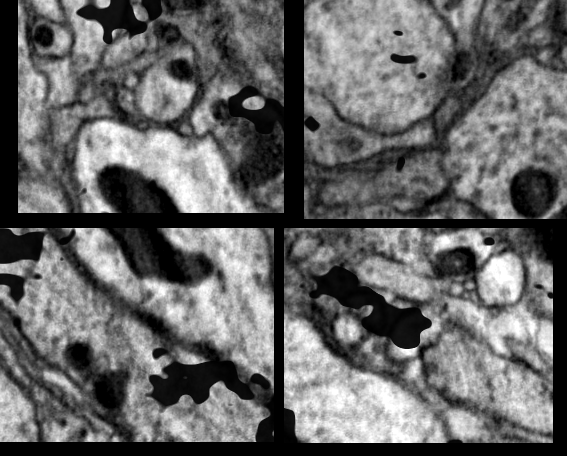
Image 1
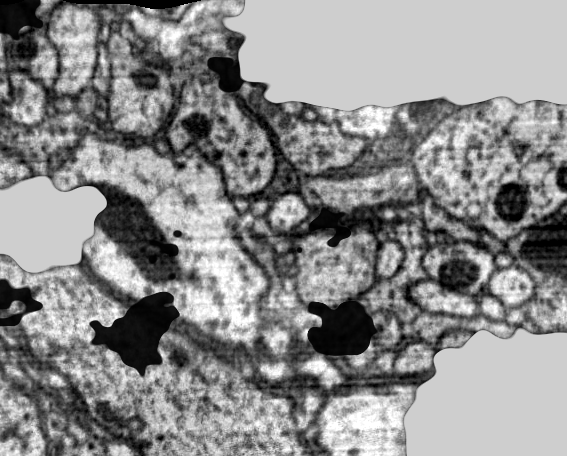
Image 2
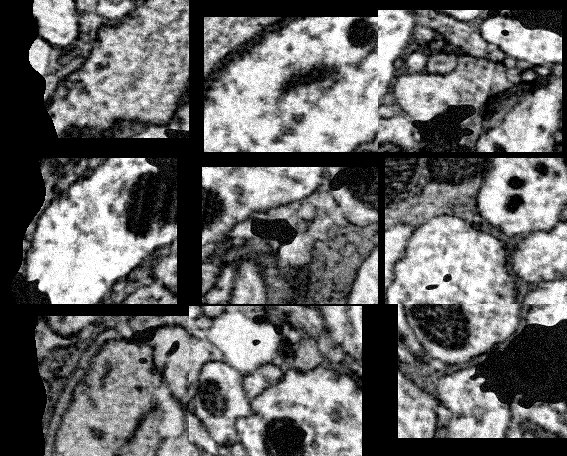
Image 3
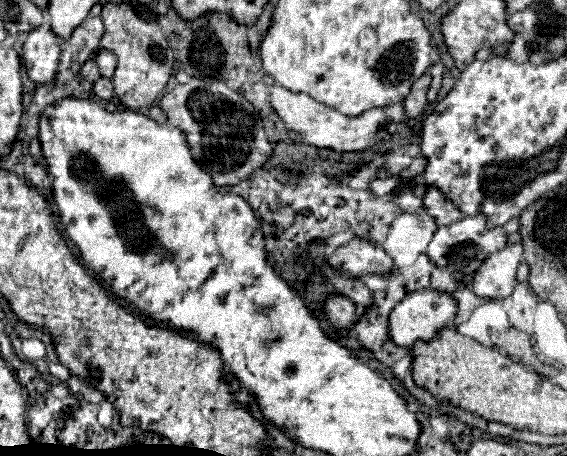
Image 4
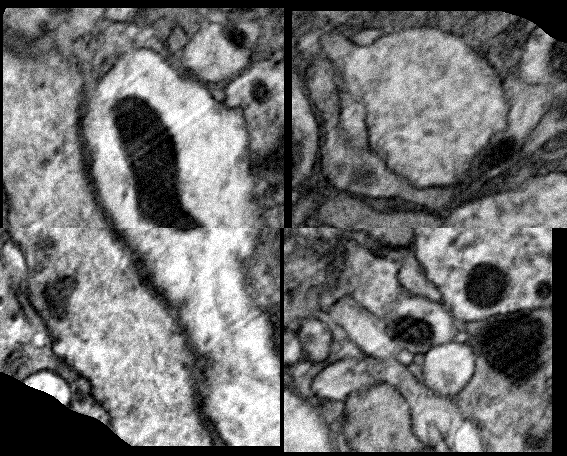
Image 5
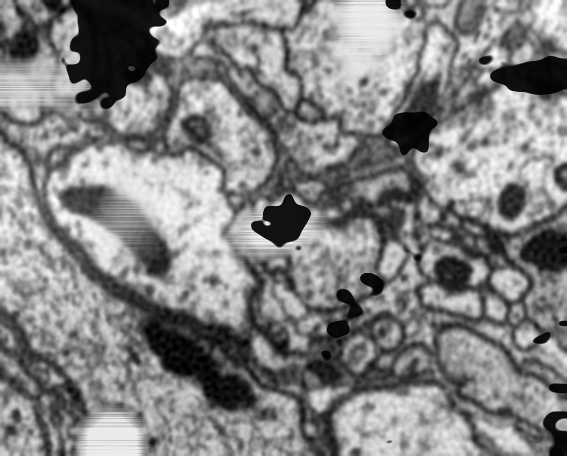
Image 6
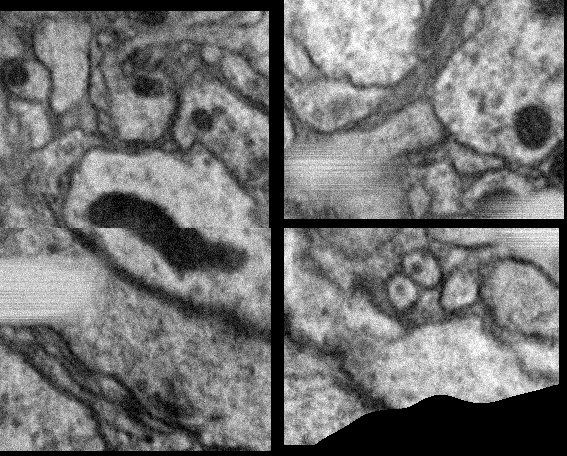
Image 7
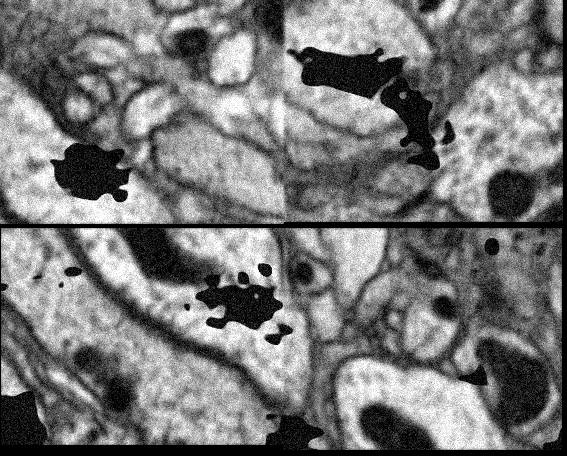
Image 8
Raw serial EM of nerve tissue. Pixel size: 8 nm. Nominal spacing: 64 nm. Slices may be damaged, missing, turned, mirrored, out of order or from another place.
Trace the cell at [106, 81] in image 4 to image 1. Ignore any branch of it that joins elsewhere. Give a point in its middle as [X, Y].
[125, 101]

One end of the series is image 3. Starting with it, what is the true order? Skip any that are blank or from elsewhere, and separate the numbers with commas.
3, 4, 8, 1, 5, 7, 2, 6

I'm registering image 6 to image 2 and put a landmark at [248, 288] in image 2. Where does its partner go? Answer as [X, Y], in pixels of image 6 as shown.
[248, 288]

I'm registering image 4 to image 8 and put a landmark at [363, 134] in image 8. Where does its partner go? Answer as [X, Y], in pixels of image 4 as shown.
[353, 115]

